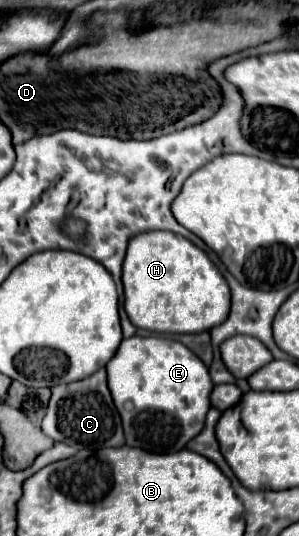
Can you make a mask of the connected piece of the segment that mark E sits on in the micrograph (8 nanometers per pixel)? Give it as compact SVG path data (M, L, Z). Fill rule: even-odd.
M132 336L128 340L122 340L116 356L110 360L110 364L106 364L106 370L108 370L108 388L112 392L116 410L122 420L126 446L144 448L146 452L154 454L172 454L184 450L186 444L202 432L206 412L210 410L210 392L214 384L202 360L194 352L190 352L184 344L156 336L148 338Z

